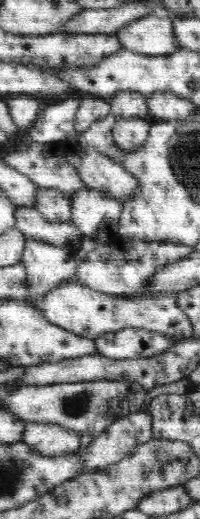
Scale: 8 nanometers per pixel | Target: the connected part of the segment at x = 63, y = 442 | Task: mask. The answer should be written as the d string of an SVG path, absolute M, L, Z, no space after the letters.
M26 424L22 442L45 457L65 456L78 451L81 435L55 424Z

